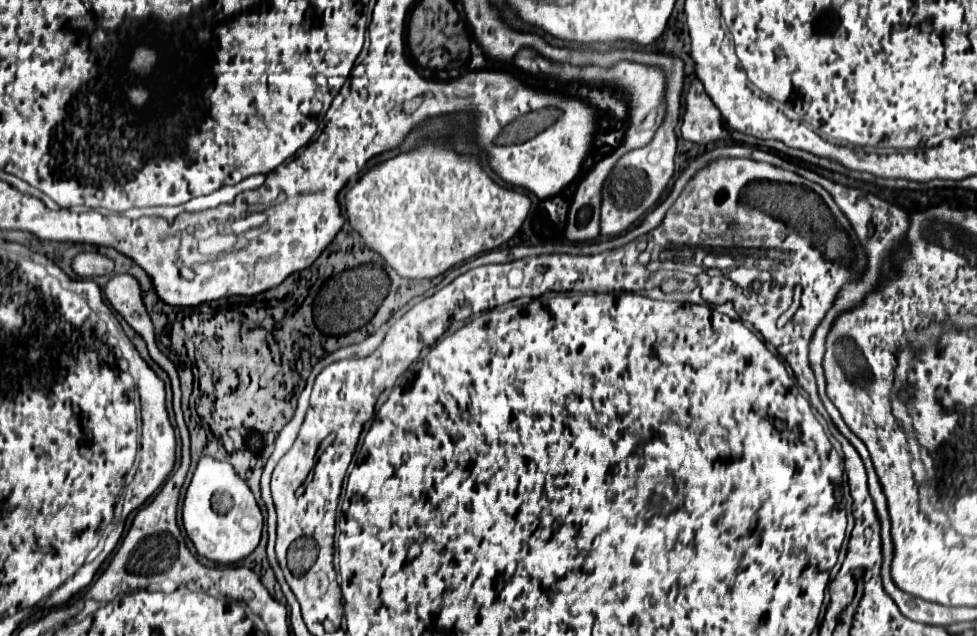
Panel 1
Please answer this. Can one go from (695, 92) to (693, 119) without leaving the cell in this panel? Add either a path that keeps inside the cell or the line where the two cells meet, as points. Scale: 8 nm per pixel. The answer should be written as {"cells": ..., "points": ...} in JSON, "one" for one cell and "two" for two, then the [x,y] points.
{"cells":"one","points":[[691,106]]}

